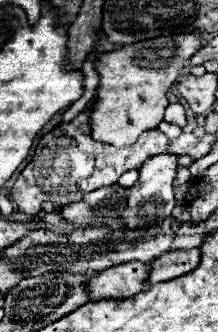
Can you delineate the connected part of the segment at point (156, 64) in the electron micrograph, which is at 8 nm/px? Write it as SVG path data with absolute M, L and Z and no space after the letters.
M176 34L158 36L154 40L144 40L116 48L96 56L94 68L100 76L96 100L90 108L90 134L96 142L112 144L116 148L132 146L142 132L156 128L164 120L164 110L168 106L166 92L174 86L176 78L184 72L184 62L198 52L200 34Z

